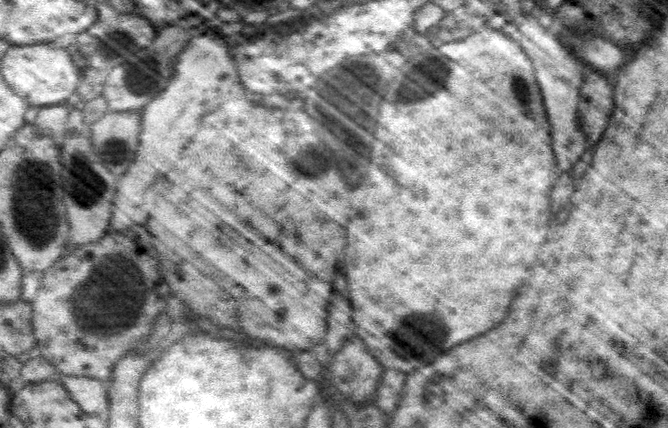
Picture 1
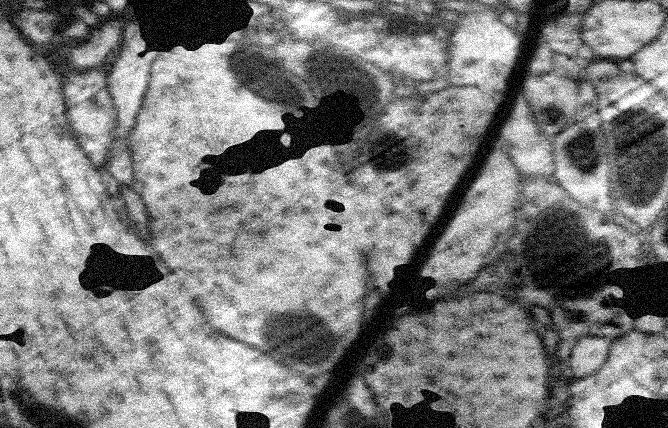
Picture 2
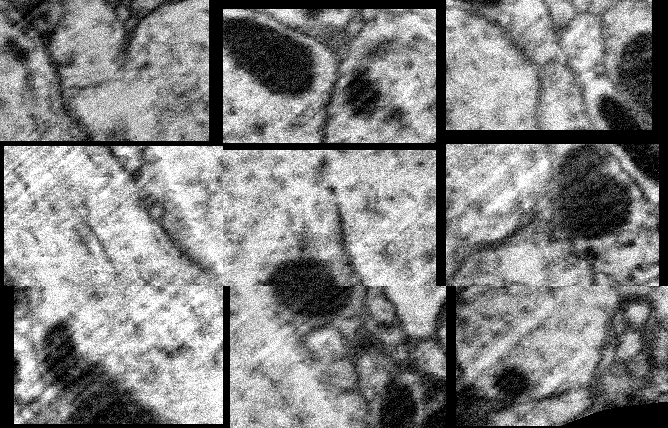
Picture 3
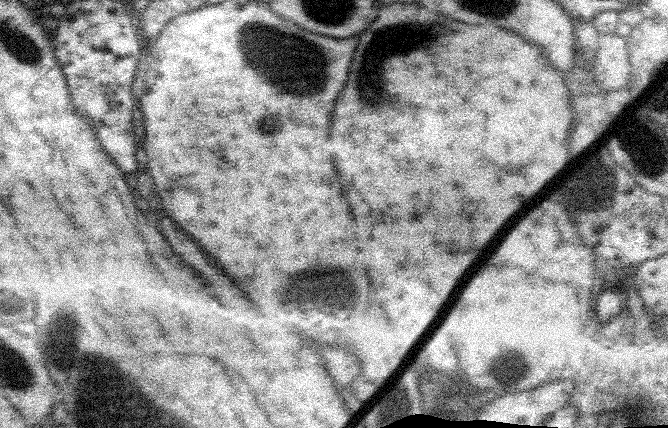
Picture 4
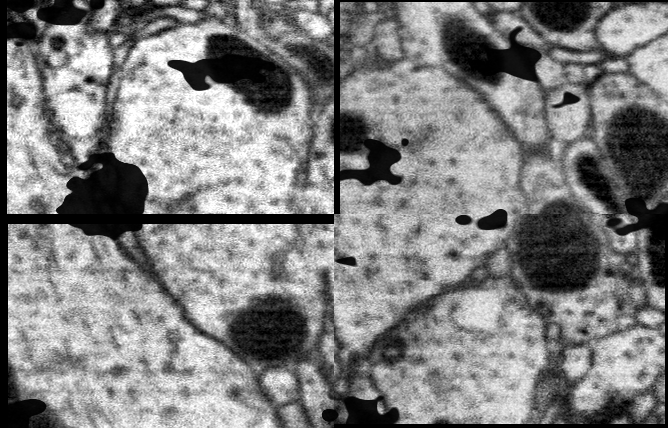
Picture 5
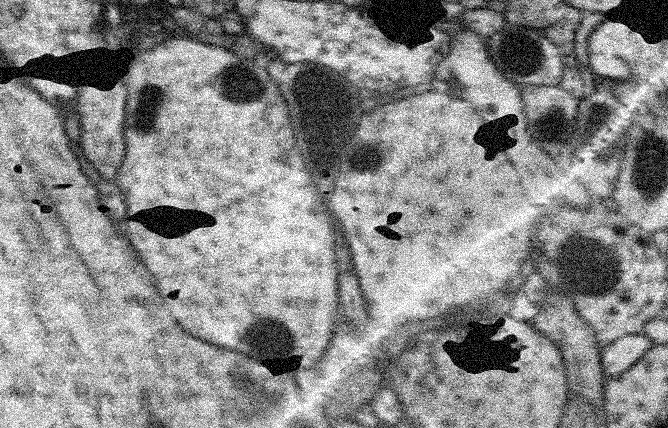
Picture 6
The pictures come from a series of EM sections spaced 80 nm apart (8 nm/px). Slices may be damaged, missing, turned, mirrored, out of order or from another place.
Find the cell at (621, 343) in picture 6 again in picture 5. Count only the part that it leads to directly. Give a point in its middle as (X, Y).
(575, 362)

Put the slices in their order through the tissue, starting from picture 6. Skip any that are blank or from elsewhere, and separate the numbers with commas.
6, 1, 2, 5, 3, 4

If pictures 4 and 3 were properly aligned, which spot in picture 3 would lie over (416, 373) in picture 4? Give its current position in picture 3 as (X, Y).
(418, 382)

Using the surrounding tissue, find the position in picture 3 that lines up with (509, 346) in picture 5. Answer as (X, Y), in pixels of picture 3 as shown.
(573, 298)

